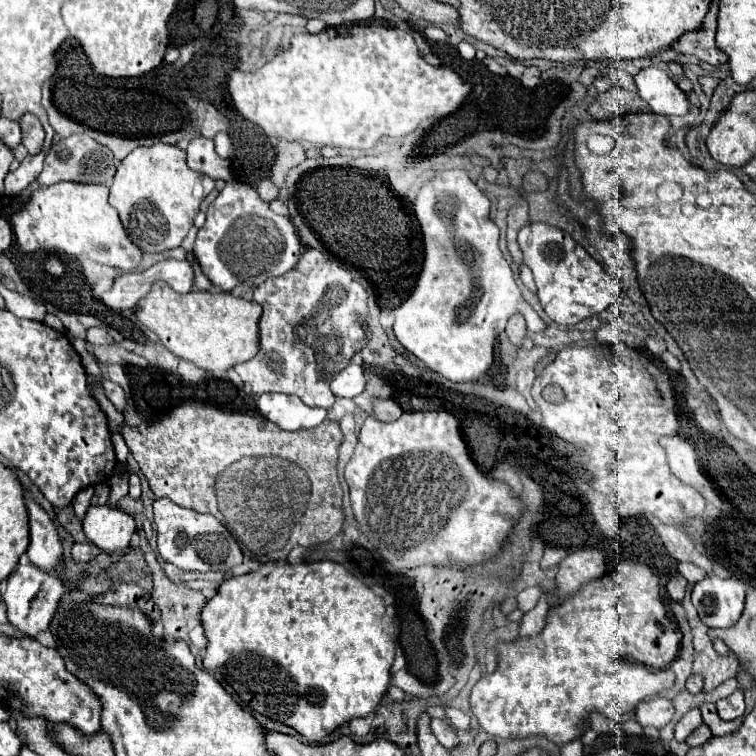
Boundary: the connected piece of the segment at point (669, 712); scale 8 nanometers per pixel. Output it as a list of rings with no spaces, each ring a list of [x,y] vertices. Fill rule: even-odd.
[[[654,697],[654,699],[648,699],[648,701],[642,701],[636,709],[636,721],[646,727],[656,727],[656,729],[662,729],[664,725],[670,723],[674,715],[674,705],[672,701],[668,699],[662,699],[662,697]]]

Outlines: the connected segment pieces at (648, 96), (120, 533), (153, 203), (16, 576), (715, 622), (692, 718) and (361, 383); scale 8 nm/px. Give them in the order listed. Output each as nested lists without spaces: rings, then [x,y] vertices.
[[[656,67],[642,69],[636,75],[636,85],[640,97],[658,115],[666,115],[666,117],[686,115],[690,109],[688,95],[682,89],[678,89],[678,85],[668,77],[668,73]]]
[[[108,504],[90,505],[82,519],[82,529],[90,543],[112,553],[130,545],[130,537],[136,533],[136,523],[132,515],[122,513]]]
[[[152,145],[134,149],[118,167],[110,187],[110,205],[118,209],[120,219],[132,241],[144,253],[160,253],[180,247],[188,235],[200,203],[212,191],[214,181],[208,175],[192,173],[186,165],[186,153],[176,145]]]
[[[18,565],[12,575],[8,577],[8,587],[4,597],[6,603],[6,615],[10,625],[14,625],[20,633],[26,633],[30,637],[36,637],[40,631],[46,629],[46,623],[50,623],[58,601],[60,601],[60,593],[62,593],[62,583],[56,577],[46,575],[44,571],[40,571],[34,565]]]
[[[706,575],[692,587],[692,603],[708,627],[732,627],[744,609],[744,583],[736,577],[722,579],[718,575]]]
[[[690,709],[674,727],[674,737],[676,741],[684,741],[694,729],[698,729],[702,725],[702,715],[700,715],[700,709]]]
[[[350,363],[346,369],[342,369],[338,375],[334,375],[330,387],[336,397],[352,399],[352,397],[360,395],[366,387],[366,377],[364,377],[362,365]]]

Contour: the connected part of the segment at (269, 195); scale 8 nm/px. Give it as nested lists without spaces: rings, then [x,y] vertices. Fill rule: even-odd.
[[[264,177],[258,185],[260,185],[260,191],[258,191],[258,193],[260,193],[262,199],[266,199],[266,201],[278,199],[278,191],[280,191],[280,189],[278,189],[278,185],[274,185],[274,183],[270,181],[270,177]]]

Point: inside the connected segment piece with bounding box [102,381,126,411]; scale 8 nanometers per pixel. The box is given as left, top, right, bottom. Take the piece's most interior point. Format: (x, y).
(114, 392)

